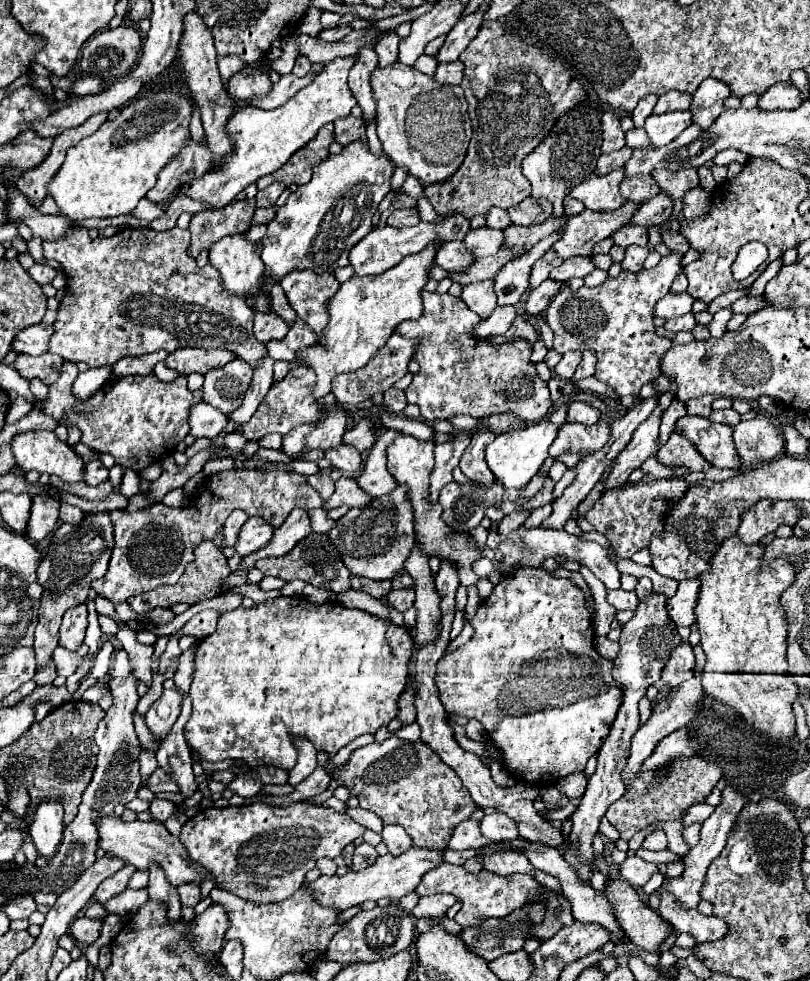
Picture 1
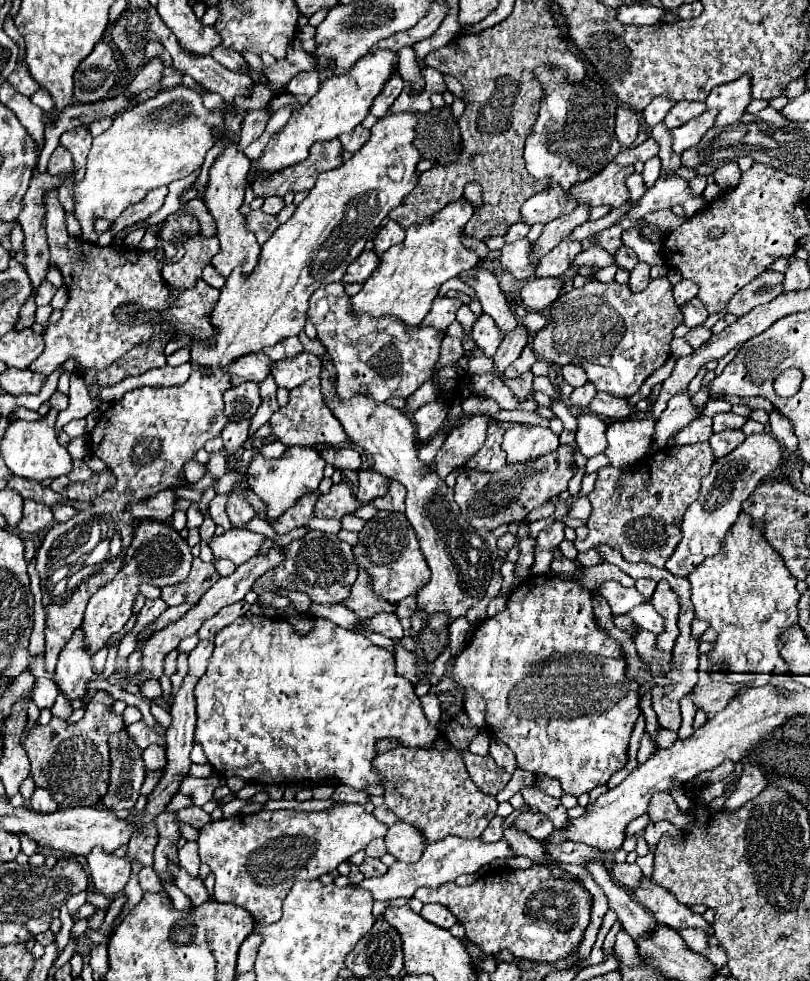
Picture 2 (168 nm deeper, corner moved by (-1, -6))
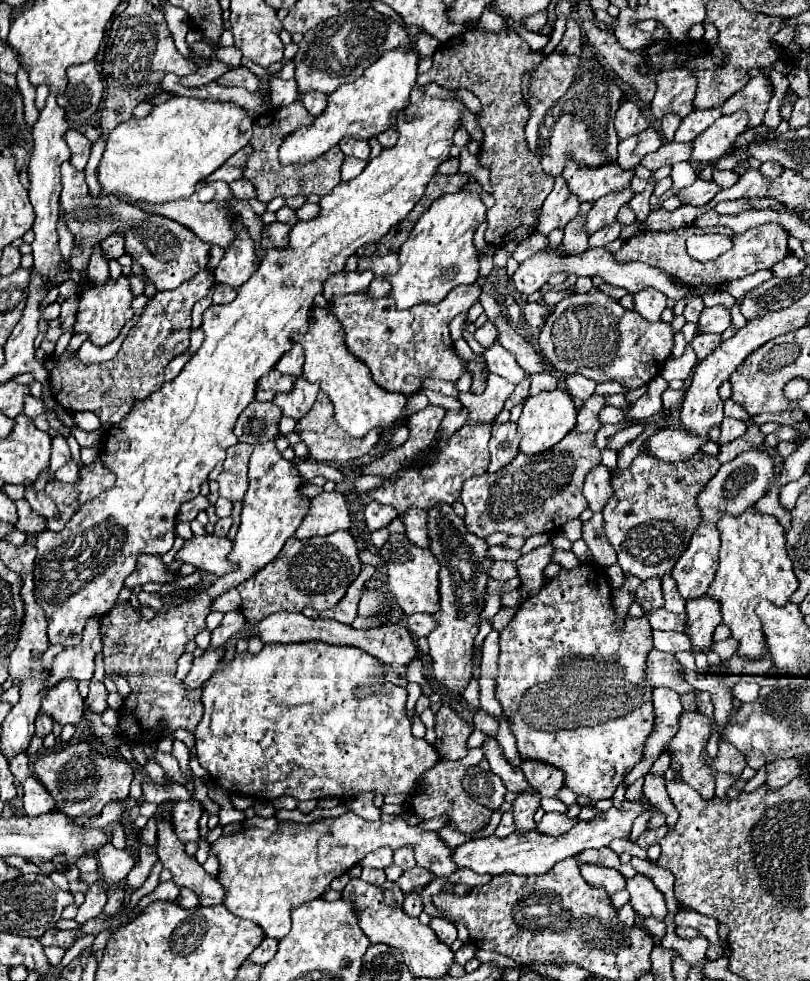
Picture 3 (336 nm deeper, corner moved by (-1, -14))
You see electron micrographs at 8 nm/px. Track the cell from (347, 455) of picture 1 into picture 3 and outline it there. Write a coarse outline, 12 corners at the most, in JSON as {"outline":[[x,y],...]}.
{"outline":[[372,502],[364,508],[368,532],[386,528],[398,514]]}

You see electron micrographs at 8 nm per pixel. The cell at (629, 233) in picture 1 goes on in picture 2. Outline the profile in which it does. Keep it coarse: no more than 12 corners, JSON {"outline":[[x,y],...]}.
{"outline":[[622,226],[600,232],[596,240],[610,254],[616,254],[622,246]]}

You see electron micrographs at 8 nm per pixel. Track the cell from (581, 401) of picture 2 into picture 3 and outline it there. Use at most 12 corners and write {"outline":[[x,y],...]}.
{"outline":[[604,404],[540,454],[518,454],[462,490],[468,532],[554,534],[588,508],[584,478]]}

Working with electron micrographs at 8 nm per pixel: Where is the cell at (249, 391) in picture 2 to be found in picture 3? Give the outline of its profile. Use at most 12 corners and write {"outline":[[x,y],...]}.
{"outline":[[252,402],[238,418],[240,442],[278,440],[282,414],[272,402]]}

